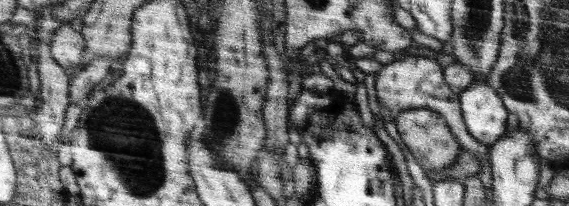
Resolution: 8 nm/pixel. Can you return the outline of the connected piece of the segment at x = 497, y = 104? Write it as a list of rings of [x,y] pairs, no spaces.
[[[474,82],[459,93],[465,126],[478,141],[488,146],[507,133],[509,111],[493,87]]]

